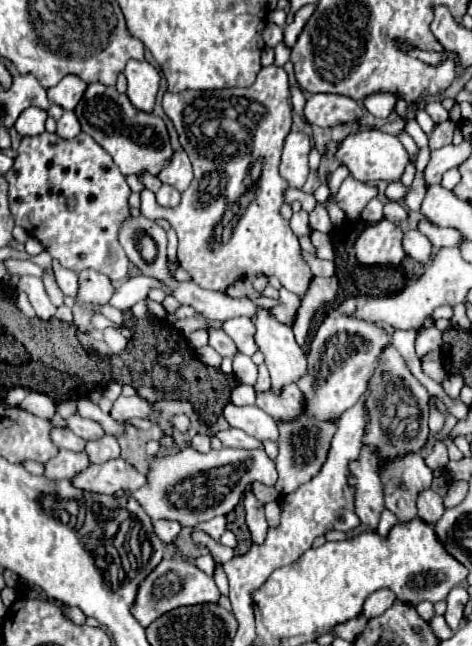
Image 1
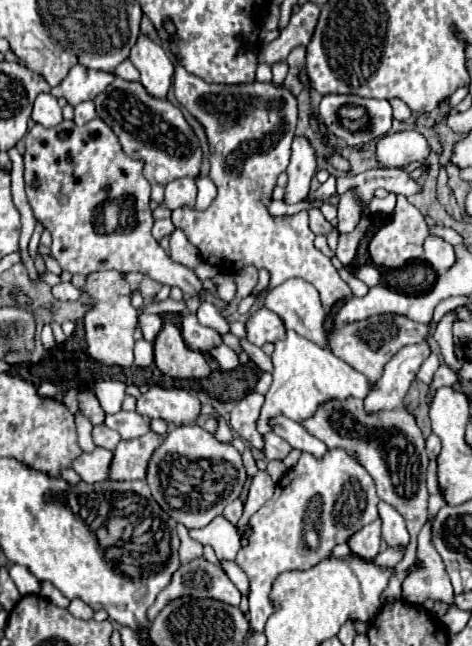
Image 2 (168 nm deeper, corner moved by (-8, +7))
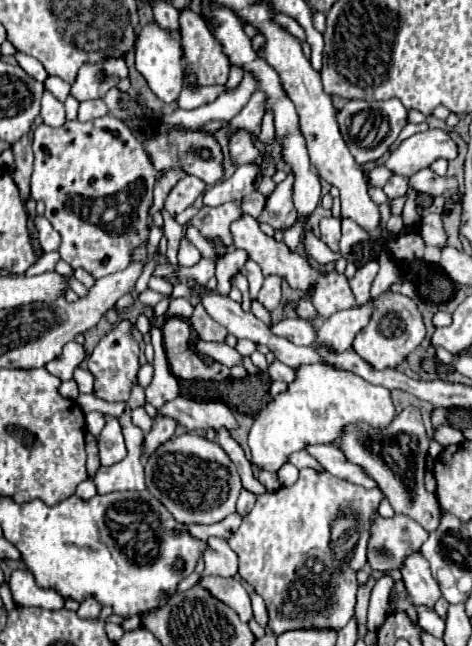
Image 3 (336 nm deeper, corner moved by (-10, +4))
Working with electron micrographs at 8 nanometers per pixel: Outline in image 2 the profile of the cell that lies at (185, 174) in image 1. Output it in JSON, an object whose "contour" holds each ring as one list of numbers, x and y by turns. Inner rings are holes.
{"contour":[[198,174,196,178,196,186,198,186,198,198,196,198,196,208,204,210,216,196,216,186,212,184,212,180,204,174]]}

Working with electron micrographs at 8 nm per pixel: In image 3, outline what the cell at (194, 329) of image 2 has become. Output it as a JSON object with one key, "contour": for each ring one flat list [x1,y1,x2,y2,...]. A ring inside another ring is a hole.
{"contour":[[196,341,196,343,194,343,194,349,196,349,198,353,202,353,202,355,212,357,214,361,224,363,226,367,242,365,242,359,244,359,236,349,228,347,226,343,206,343,206,341]]}

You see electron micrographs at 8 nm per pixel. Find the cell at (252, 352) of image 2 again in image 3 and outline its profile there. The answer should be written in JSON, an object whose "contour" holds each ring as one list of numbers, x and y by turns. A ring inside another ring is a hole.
{"contour":[[274,361,268,367,268,375,270,375,272,381,286,381,286,383,294,381,294,369,288,367,288,365,284,365,284,363,280,363,280,361]]}

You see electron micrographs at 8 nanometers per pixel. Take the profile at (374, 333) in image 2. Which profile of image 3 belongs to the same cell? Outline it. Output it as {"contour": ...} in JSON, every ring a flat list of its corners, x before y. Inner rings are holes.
{"contour":[[386,291,374,299,374,313,370,315,370,321,362,329,362,333,358,333,358,337,354,339,354,351,376,369,396,367,406,359,410,351,414,351,422,343,424,335,426,329,418,305,406,295]]}

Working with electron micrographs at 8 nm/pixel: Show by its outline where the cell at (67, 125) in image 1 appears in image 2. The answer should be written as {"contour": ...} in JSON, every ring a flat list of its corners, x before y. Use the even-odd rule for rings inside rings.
{"contour":[[82,102,82,104,78,104,74,108,74,122,76,122,76,126,84,126,94,116,96,116,96,110,94,110,92,102]]}

